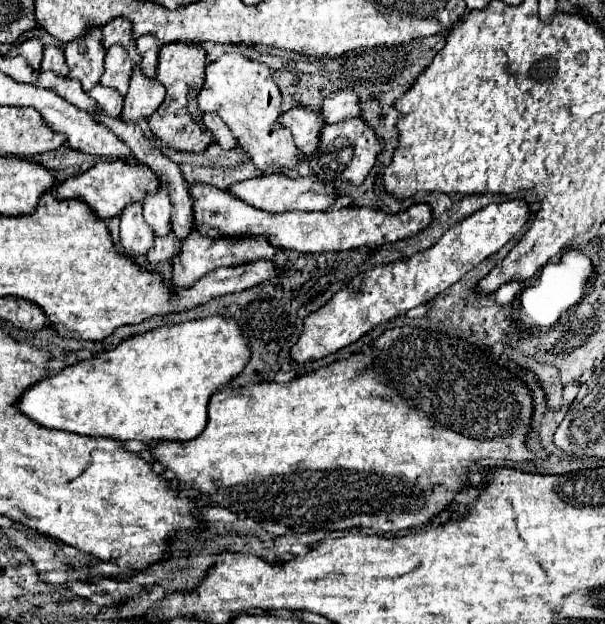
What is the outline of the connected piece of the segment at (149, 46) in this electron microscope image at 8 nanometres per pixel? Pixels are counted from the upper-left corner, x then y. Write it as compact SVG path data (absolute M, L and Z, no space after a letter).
M142 35L142 37L136 39L136 49L138 49L140 57L142 57L142 63L140 63L138 67L144 71L144 75L146 75L148 79L154 79L160 41L154 39L154 37L150 37L150 35Z

